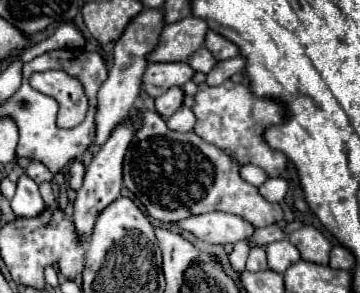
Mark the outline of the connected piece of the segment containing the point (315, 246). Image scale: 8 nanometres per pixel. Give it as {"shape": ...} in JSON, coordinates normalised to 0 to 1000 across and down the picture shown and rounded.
{"shape":[[[833,775],[806,809],[806,829],[833,857],[833,877],[861,898],[911,904],[917,823],[878,775]]]}

